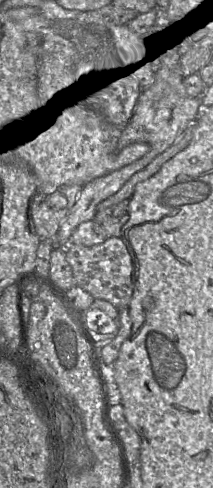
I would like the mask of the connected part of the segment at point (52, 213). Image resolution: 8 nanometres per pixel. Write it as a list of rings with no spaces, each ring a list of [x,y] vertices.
[[[63,185],[51,194],[37,192],[30,201],[30,214],[40,240],[53,240],[83,186]]]

